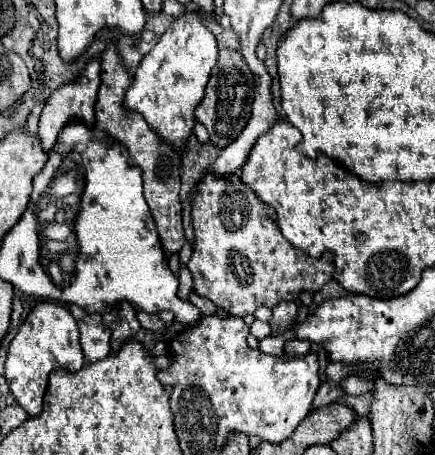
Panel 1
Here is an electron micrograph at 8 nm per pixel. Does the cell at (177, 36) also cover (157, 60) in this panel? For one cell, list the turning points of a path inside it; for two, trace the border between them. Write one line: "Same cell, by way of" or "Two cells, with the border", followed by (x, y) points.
Same cell, by way of (170, 40)

